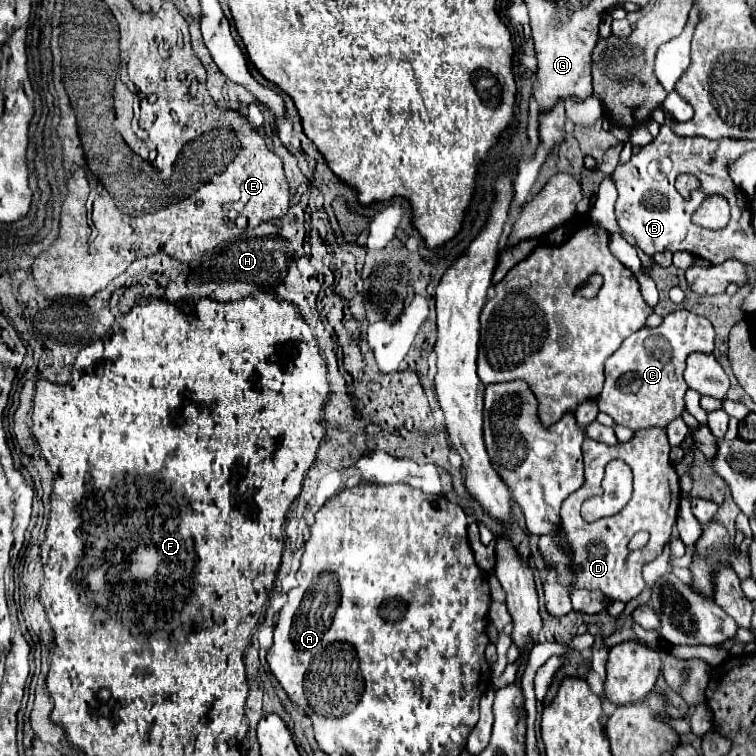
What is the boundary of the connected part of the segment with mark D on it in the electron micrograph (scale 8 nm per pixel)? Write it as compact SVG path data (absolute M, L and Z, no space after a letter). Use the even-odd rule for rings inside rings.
M646 428L636 430L634 438L630 438L624 444L618 446L606 446L606 444L594 444L596 448L588 450L588 438L582 444L584 454L584 474L586 474L586 486L582 490L570 494L566 502L562 504L562 524L560 534L570 542L572 548L572 560L578 564L578 574L570 574L570 558L564 556L564 552L556 546L554 536L540 536L540 550L544 560L548 562L548 576L544 578L544 594L546 594L546 608L554 616L562 616L570 612L570 588L588 588L588 590L602 590L610 600L630 602L644 590L644 578L642 578L642 566L654 560L662 554L664 544L668 542L672 534L672 526L676 522L678 502L680 502L680 486L674 466L668 460L670 444L666 430L662 428ZM612 460L624 460L634 474L634 492L630 502L614 516L600 518L596 522L586 522L580 516L580 504L590 496L596 494L596 486L600 486L600 480L604 476L604 468ZM646 530L650 534L648 544L642 550L630 550L628 542L630 538Z

